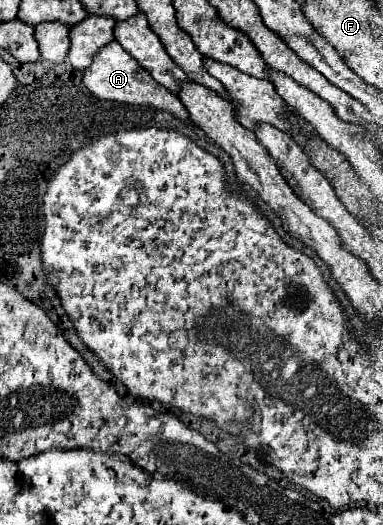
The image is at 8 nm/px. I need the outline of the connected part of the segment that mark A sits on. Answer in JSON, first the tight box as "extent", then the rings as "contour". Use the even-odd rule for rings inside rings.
{"extent":[83,40,189,122],"contour":[[[115,40],[109,42],[107,46],[103,46],[93,56],[91,66],[83,70],[83,84],[87,86],[89,92],[93,92],[101,100],[155,106],[159,110],[167,110],[167,112],[175,114],[177,118],[189,122],[189,114],[187,114],[187,108],[183,106],[183,102],[171,90],[167,90],[165,86],[159,86],[159,82],[155,82],[151,78],[151,74],[147,74],[147,70],[143,70],[143,66],[139,62],[135,62],[135,58],[131,58],[131,54],[127,54]]]}

